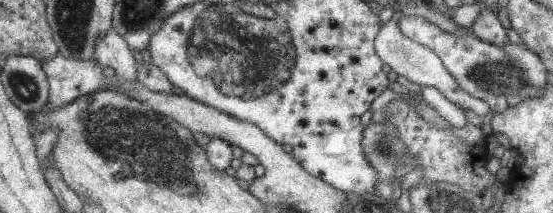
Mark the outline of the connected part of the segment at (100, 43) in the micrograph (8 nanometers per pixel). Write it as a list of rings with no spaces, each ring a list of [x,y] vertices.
[[[110,27],[102,36],[94,40],[94,60],[105,69],[112,70],[114,76],[132,82],[136,78],[136,60],[131,48],[124,42],[118,32]]]

